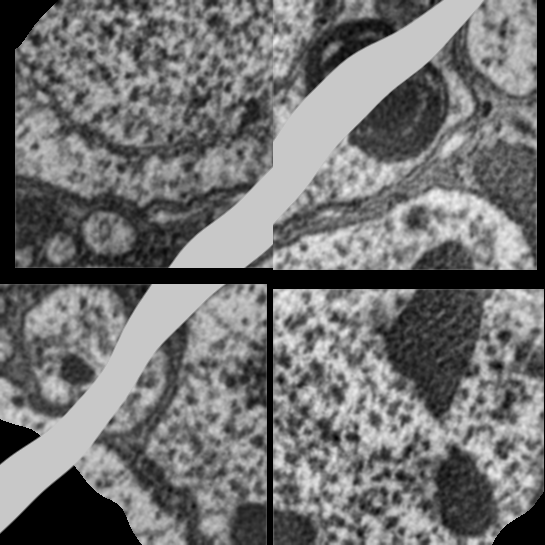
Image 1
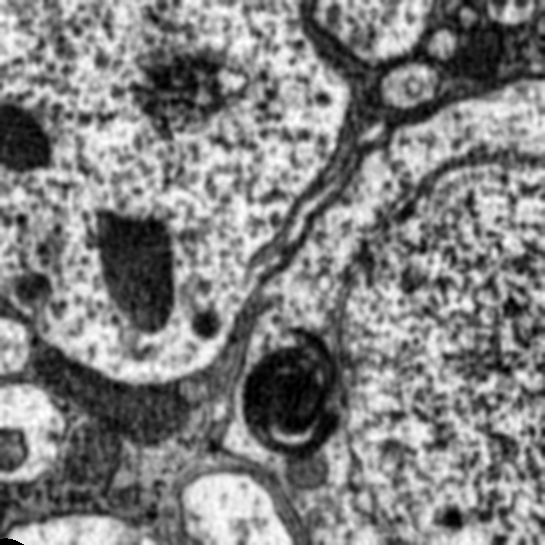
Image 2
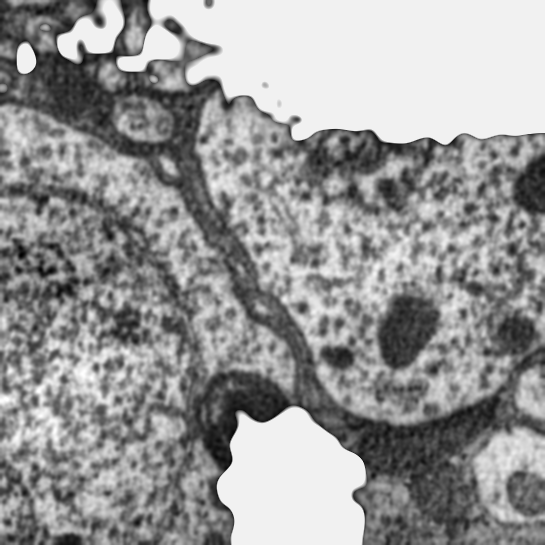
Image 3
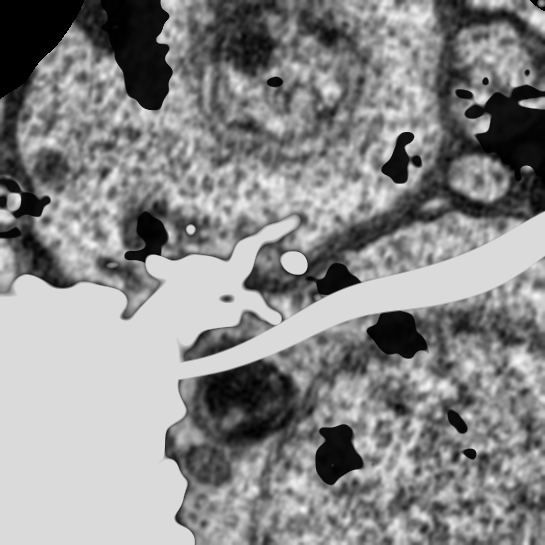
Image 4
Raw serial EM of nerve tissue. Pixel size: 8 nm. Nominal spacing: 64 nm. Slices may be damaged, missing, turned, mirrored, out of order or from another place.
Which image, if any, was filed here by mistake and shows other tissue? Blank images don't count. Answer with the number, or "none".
none

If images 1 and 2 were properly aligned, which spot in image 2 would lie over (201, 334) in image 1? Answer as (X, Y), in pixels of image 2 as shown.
(317, 93)

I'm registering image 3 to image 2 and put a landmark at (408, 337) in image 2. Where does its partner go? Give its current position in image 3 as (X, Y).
(125, 372)

